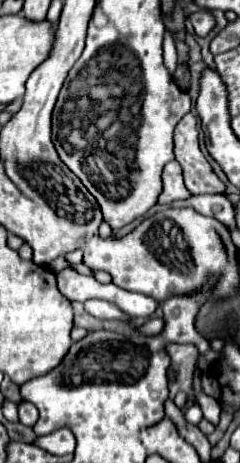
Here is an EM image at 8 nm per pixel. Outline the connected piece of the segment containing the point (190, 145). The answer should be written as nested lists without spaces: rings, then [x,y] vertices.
[[[186,114],[174,130],[174,156],[184,170],[184,184],[192,194],[224,192],[224,184],[212,172],[208,160],[198,148],[198,130],[194,114]]]

